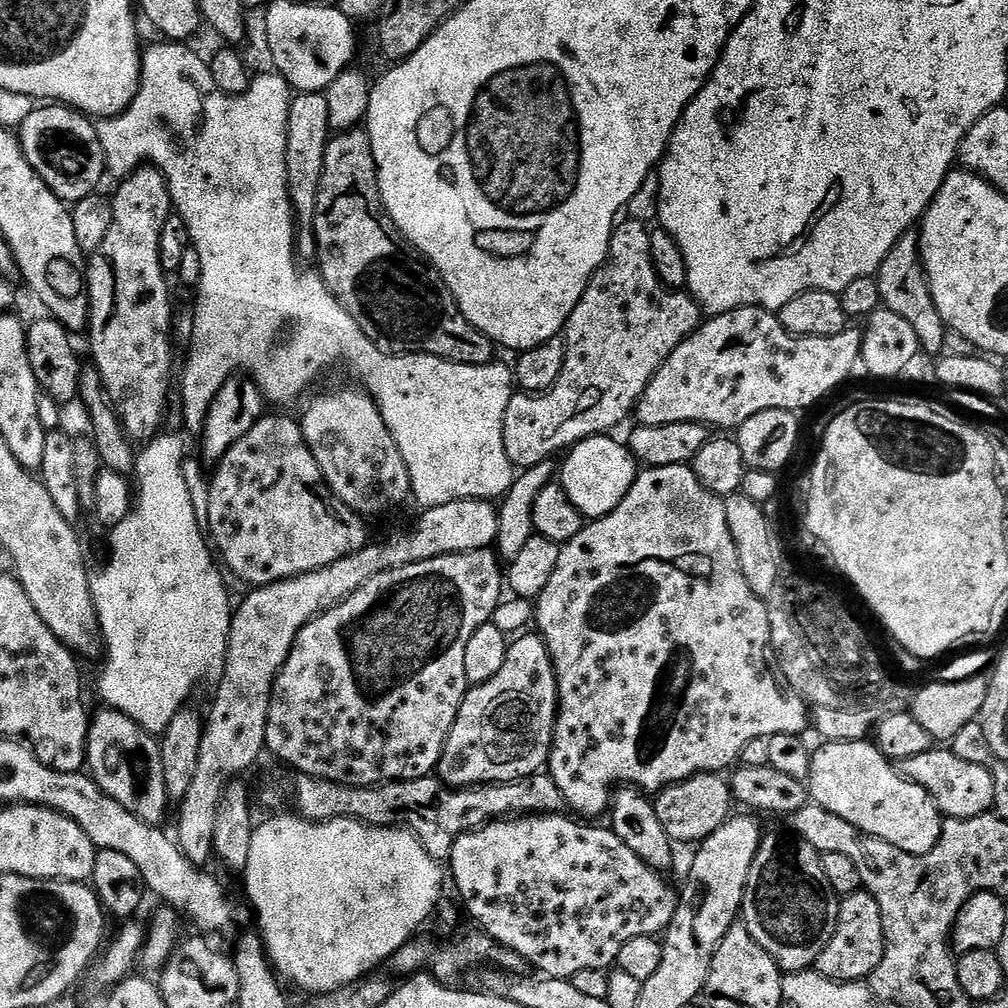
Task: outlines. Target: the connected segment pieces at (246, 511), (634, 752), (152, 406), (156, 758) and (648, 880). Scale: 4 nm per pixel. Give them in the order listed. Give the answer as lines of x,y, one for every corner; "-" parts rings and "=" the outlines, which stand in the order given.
263,416
246,438
238,438
230,446
215,468
208,488
206,532
222,564
224,559
223,567
252,584
248,586
277,584
279,580
322,570
322,566
330,566
330,562
338,562
338,558
346,558
346,554
354,554
354,550
362,550
369,543
368,528
364,525
367,523
328,489
322,470
308,448
303,427
288,416
=
679,464
678,466
658,466
657,468
644,468
637,475
634,486
630,486
630,490
626,494
626,498
622,498
622,502
613,512
606,514
600,520
594,520
585,523
584,529
581,530
574,538
570,538
570,542
566,542
560,549
558,554
558,566
554,566
554,574
550,574
550,582
546,582
546,590
542,590
542,594
537,596
534,601
534,628
545,644
548,645
548,653
552,659
552,665
556,671
556,695
558,697
558,707
556,710
556,728
552,732
552,750
548,753
548,763
546,765
547,775
551,776
554,786
558,786
558,790
562,794
565,805
577,817
592,818
588,816
600,816
609,811
610,801
614,786
631,786
639,788
645,794
655,794
664,788
669,788
671,784
677,784
683,780
689,780
691,776
697,776
703,772
723,773
723,768
731,769
733,765
739,761
742,754
742,746
746,746
746,742
750,742
754,738
762,738
767,740
769,736
777,736
778,734
786,734
787,736
800,736
807,733
810,728
810,708
805,704
799,696
789,694
785,685
782,683
779,671
775,665
776,655
772,653
772,639
770,638
770,611
769,605
761,597
754,594
754,590
750,590
750,586
746,582
746,578
742,574
742,566
738,562
738,550
734,546
734,538
730,538
730,526
726,526
726,506
721,497
715,496
710,490
706,490
706,486
702,486
702,482
698,482
698,478
694,474
694,470
687,464
=
141,166
123,177
119,184
116,196
111,197
114,222
110,234
106,234
102,246
91,253
86,264
86,337
92,347
91,363
102,378
104,395
119,416
124,432
133,441
147,442
161,431
164,407
168,404
168,375
172,372
172,300
168,297
166,270
160,264
158,242
162,226
173,215
174,209
166,178
157,168
=
107,706
101,709
88,722
86,768
92,781
106,794
110,794
114,802
126,806
130,814
142,818
148,824
163,825
170,801
166,790
166,774
162,774
159,739
126,714
=
520,814
515,818
497,818
489,820
488,823
483,824
480,828
473,828
470,832
464,832
454,842
452,847
452,854
450,857
450,865
452,864
452,876
450,872
450,880
456,883
456,892
460,895
460,900
464,903
462,905
463,911
468,911
470,915
476,919
475,927
481,932
485,932
490,938
494,938
502,946
506,946
510,950
514,950
524,960
525,965
531,966
532,964
537,973
543,974
545,977
553,980
571,980
574,974
578,974
578,970
608,970
615,965
616,959
618,958
618,950
622,950
622,946
626,946
626,942
630,942
630,938
642,938
643,936
654,936
659,937
661,934
668,931
670,922
674,918
674,910
676,909
676,902
678,899
677,889
671,888
670,885
664,881
665,877
661,873
657,872
656,869
651,868
646,862
642,862
642,858
638,858
638,854
634,854
634,850
630,850
630,846
626,846
626,842
622,842
622,838
618,838
612,832
611,827
604,826
604,828
591,828
591,823
581,822
579,819
573,818
571,815
564,816
565,814

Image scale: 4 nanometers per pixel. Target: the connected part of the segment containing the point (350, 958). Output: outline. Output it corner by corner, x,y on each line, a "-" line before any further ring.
299,814
292,816
272,816
265,824
255,825
250,838
250,862
246,862
242,879
248,891
248,900
260,919
258,931
264,937
264,947
268,949
268,959
272,967
285,981
293,980
307,994
333,992
342,986
363,980
365,976
375,973
407,940
413,939
428,919
433,919
441,903
440,887
446,884
446,876
440,873
441,861
436,860
422,846
422,842
413,832
399,826
377,826
364,824
358,819
343,816
337,820
306,820

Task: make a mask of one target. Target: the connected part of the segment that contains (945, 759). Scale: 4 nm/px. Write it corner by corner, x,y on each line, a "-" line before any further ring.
933,746
926,754
914,754
914,758
901,760
898,771
910,782
922,786
922,790
926,790
930,798
934,798
936,808
945,817
961,820
993,811
994,778
990,778
990,770
958,758
958,754
954,754
947,747

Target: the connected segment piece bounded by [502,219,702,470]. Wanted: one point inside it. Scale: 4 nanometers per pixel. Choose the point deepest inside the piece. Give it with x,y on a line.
626,324

